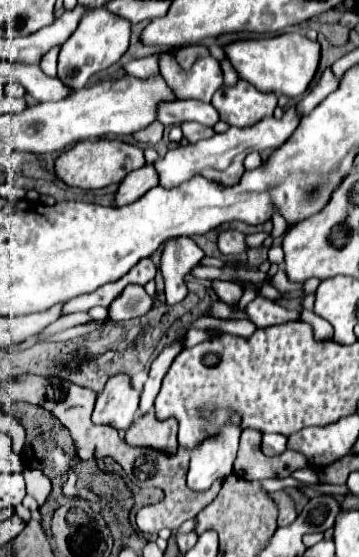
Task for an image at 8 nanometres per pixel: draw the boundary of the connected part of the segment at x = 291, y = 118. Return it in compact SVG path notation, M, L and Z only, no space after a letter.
M292 105L284 111L282 119L274 119L274 117L264 117L260 123L252 125L252 127L244 127L244 129L236 129L230 127L226 133L220 135L212 135L208 139L202 139L194 145L186 145L186 147L176 147L170 149L166 153L166 157L158 159L154 165L158 169L160 175L160 185L164 187L176 187L184 181L188 181L194 175L202 175L208 181L216 181L222 185L234 185L242 173L244 173L244 157L250 151L264 151L264 149L278 149L298 127L300 121L300 111L298 105Z

